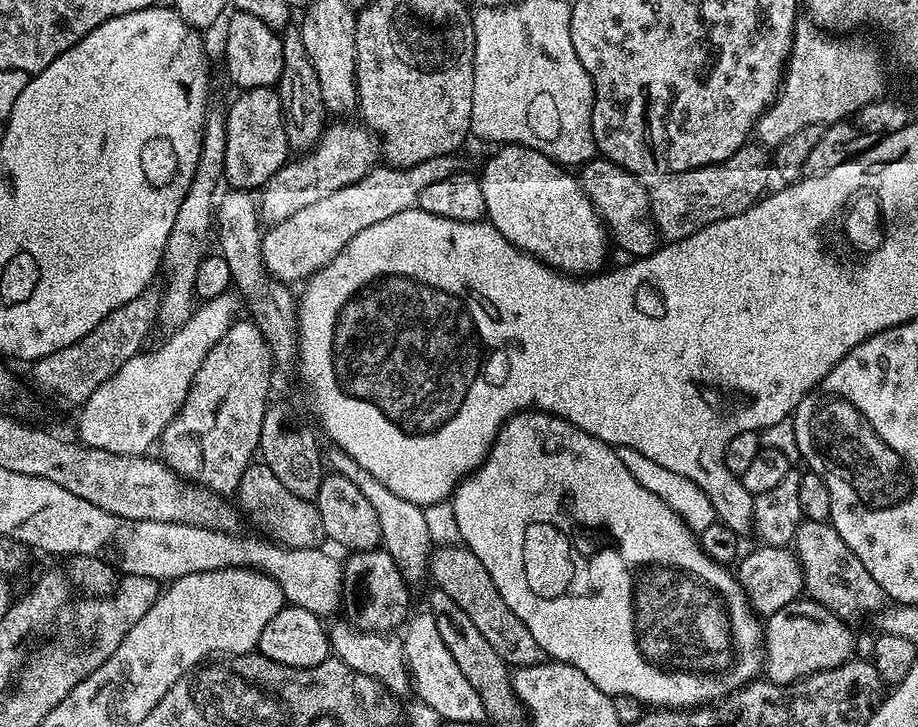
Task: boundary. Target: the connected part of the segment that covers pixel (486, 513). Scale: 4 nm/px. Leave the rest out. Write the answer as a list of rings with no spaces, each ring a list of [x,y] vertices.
[[[529,410],[511,416],[501,426],[496,443],[488,451],[484,463],[471,476],[464,478],[450,501],[463,547],[469,548],[474,558],[486,566],[490,578],[494,578],[498,594],[502,594],[502,602],[506,602],[506,606],[522,618],[522,626],[534,634],[534,642],[538,642],[545,657],[582,670],[582,674],[586,674],[586,678],[590,678],[590,682],[594,682],[594,686],[608,696],[638,698],[644,705],[660,710],[687,710],[723,700],[761,675],[764,663],[762,620],[753,612],[748,595],[733,569],[710,559],[701,550],[697,533],[662,498],[646,490],[637,478],[631,476],[622,464],[617,449],[586,434],[586,430],[566,422],[560,416],[551,416],[549,412]]]

